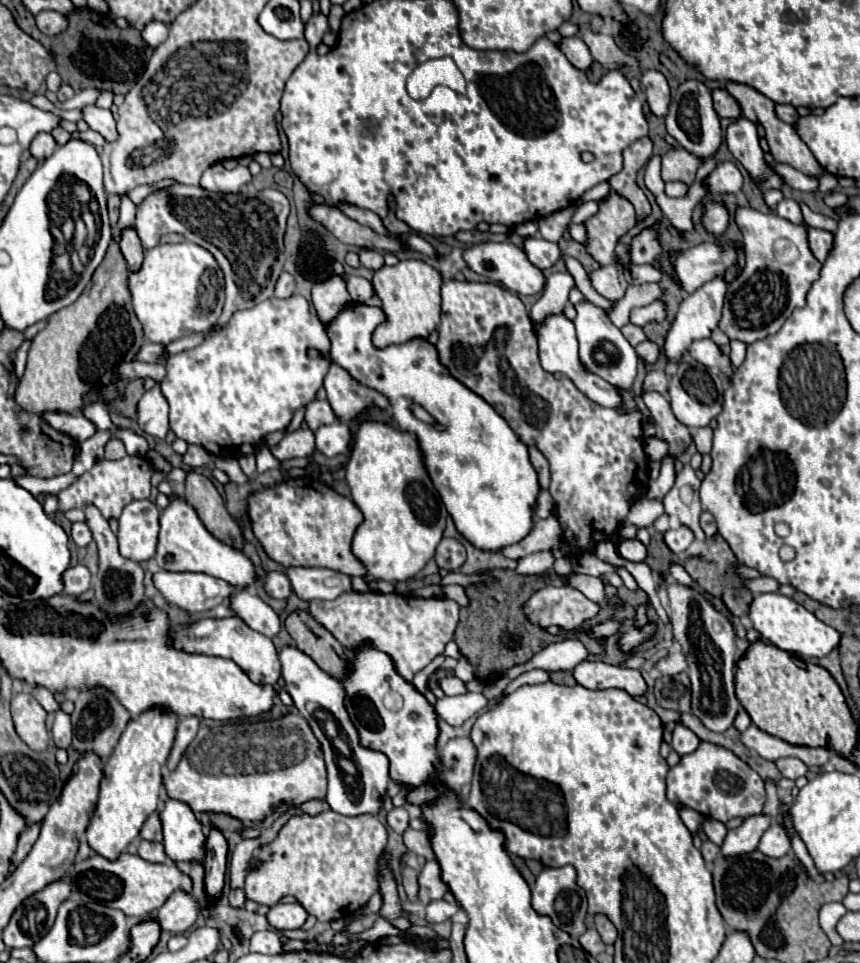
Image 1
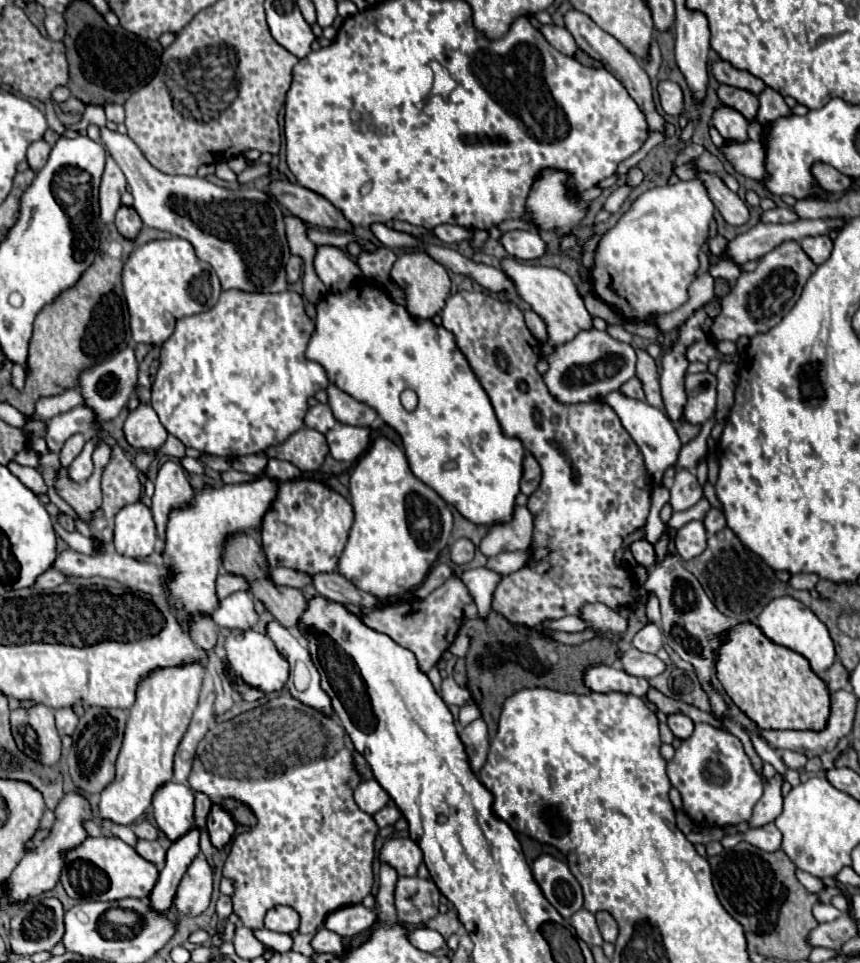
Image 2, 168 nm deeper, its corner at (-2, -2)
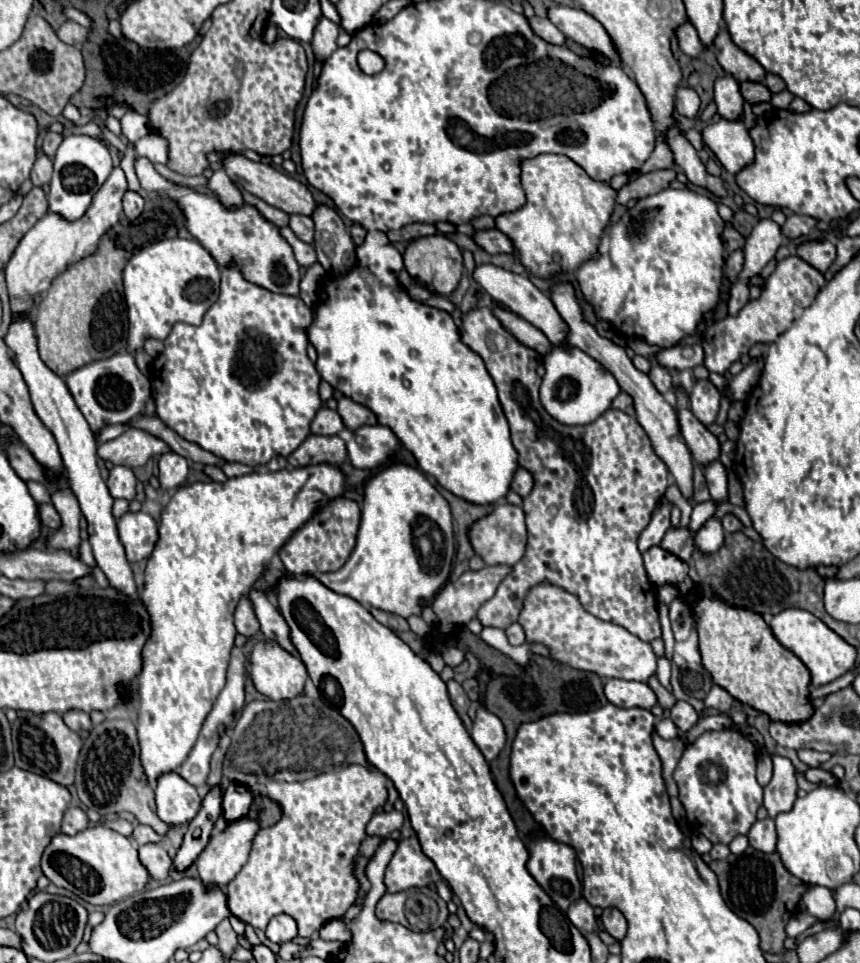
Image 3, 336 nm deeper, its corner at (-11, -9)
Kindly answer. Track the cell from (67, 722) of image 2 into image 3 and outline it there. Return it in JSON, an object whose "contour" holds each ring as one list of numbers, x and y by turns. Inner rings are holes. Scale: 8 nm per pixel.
{"contour":[[64,712,64,722,68,728,72,728,74,732,80,732,80,730,90,730,92,728,92,722,90,722,90,716,86,712]]}

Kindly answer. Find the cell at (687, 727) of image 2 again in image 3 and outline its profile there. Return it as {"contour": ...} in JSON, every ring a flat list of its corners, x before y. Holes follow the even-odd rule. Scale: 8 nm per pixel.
{"contour":[[678,700,672,708,670,708,670,718,674,720,674,724,678,726,680,732,688,732,696,722,698,722,698,714,696,710,688,704]]}

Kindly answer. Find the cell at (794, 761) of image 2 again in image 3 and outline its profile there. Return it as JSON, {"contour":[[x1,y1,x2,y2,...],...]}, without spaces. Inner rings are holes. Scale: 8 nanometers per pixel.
{"contour":[[798,750,798,756,810,768,818,768,826,760,830,760,830,754,828,752,816,752,816,750]]}

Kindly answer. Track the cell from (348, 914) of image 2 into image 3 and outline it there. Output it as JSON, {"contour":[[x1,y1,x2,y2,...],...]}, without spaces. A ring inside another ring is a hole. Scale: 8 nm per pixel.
{"contour":[[330,920,328,924,324,924,324,928,320,928,320,938,322,940,340,940,340,942,348,942,352,938,350,930,346,928,344,922,340,920]]}

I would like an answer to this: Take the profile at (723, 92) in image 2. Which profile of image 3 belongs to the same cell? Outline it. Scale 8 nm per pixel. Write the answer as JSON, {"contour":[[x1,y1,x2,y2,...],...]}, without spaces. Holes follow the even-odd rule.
{"contour":[[742,82,740,84,740,92,744,96,744,100,748,100,750,104,758,104,758,102,770,102,772,94,768,92,768,88,762,82]]}

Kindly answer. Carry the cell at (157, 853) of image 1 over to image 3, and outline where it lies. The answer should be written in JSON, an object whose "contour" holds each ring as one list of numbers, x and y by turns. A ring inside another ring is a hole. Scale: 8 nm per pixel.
{"contour":[[144,844,144,846,138,848,138,854,140,854,142,866,148,870,148,876,152,880,164,880,168,876,172,860,170,860,164,846,160,846,160,844]]}

